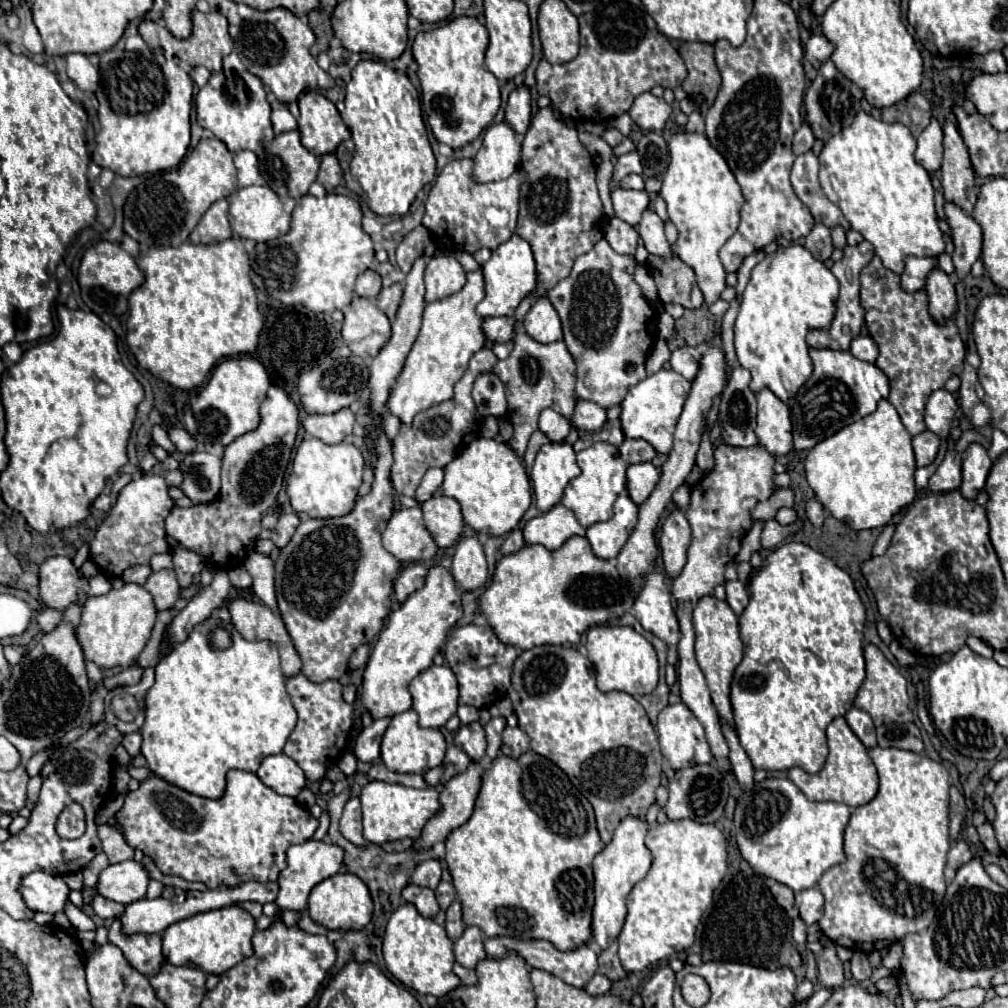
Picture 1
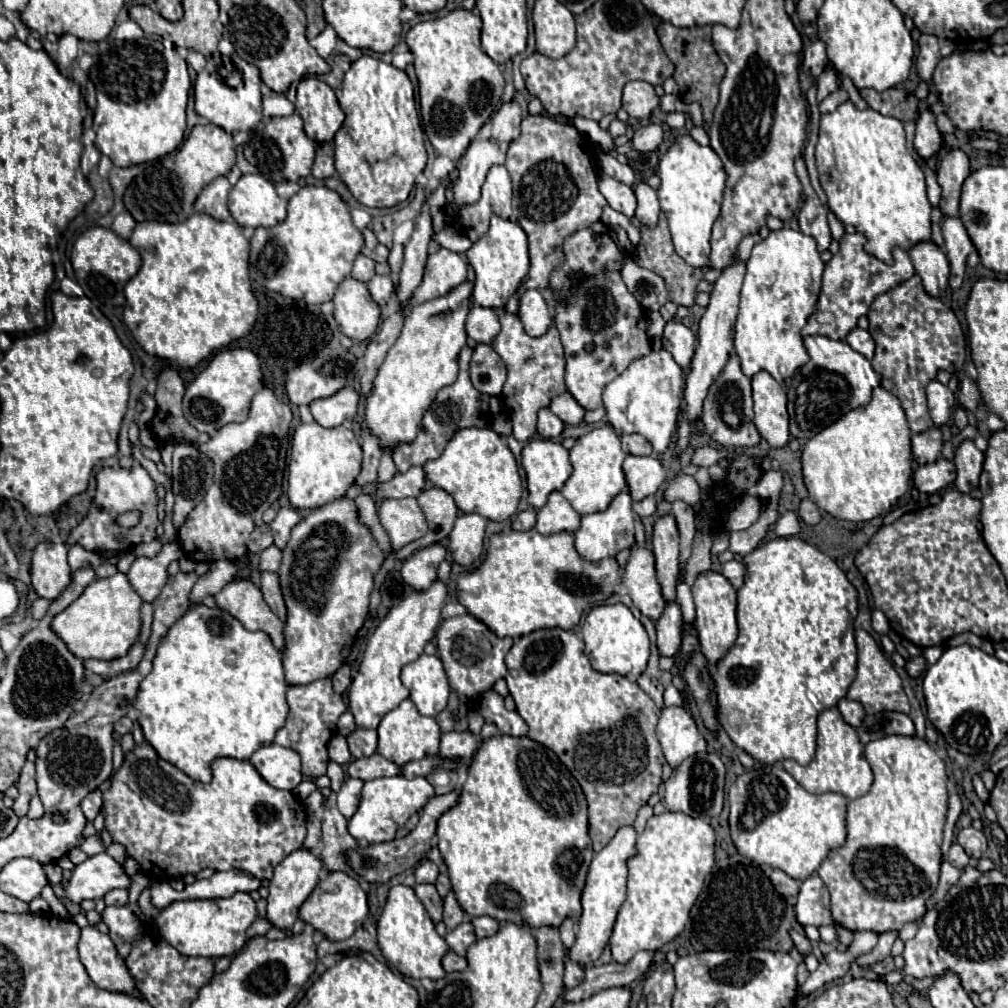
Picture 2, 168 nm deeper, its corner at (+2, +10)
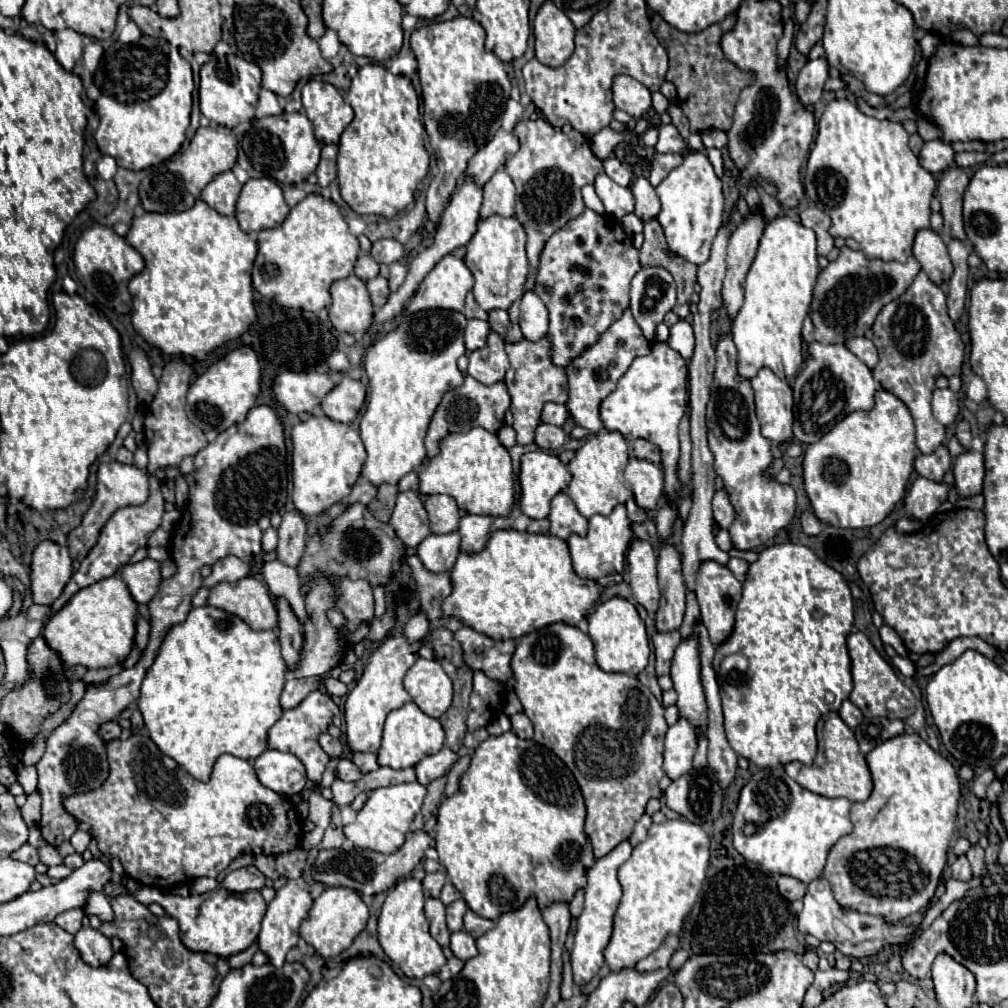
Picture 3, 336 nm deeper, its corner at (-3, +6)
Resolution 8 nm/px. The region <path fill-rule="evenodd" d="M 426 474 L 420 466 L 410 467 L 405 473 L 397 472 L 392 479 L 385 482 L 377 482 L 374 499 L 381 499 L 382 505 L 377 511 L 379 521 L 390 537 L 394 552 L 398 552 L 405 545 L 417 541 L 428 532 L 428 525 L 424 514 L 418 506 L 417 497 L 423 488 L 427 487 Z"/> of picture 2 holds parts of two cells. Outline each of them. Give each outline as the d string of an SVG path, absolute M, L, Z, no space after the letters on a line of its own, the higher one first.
M420 466L410 467L405 473L397 472L392 479L385 482L377 482L374 499L394 498L401 499L403 497L417 498L423 488L427 487L426 474Z
M386 498L381 503L377 511L378 518L390 537L394 552L424 537L428 532L426 518L418 506L417 498Z

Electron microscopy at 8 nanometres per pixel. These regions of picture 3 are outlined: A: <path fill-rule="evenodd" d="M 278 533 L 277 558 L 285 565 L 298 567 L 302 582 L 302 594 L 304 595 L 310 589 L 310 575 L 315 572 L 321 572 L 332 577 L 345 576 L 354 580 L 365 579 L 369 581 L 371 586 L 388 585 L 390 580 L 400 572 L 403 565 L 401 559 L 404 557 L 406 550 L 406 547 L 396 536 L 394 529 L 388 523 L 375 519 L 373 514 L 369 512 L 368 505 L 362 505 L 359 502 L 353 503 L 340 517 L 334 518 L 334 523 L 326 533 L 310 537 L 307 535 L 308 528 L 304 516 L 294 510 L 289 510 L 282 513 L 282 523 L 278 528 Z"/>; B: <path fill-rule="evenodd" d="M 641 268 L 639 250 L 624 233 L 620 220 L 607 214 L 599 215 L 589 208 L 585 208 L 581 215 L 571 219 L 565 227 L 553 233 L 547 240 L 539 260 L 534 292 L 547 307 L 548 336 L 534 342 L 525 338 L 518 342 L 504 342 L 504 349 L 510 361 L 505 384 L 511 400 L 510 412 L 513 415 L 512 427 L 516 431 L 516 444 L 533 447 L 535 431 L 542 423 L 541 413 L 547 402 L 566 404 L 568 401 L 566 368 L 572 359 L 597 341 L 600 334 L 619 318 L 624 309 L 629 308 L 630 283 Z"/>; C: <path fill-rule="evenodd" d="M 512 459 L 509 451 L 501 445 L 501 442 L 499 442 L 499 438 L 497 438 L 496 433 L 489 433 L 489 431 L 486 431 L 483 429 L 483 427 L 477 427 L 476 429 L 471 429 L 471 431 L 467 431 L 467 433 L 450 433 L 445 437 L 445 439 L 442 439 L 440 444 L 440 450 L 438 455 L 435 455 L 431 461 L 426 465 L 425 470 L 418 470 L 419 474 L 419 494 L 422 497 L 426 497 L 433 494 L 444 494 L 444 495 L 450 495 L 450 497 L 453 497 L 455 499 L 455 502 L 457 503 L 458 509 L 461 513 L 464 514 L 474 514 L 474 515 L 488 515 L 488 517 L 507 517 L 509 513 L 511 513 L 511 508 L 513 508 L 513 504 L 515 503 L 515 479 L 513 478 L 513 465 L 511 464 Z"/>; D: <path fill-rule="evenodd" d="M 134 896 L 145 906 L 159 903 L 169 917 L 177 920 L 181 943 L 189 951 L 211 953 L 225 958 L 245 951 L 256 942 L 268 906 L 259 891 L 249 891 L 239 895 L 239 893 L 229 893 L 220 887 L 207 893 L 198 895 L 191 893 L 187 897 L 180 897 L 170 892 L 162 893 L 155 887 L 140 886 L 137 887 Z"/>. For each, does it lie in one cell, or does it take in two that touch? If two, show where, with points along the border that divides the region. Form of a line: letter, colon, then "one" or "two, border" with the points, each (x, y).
A: two, border (309, 537), (305, 543), (304, 553), (297, 563), (298, 566)
B: two, border (548, 336), (550, 339), (551, 359), (556, 364), (566, 367)
C: one
D: one

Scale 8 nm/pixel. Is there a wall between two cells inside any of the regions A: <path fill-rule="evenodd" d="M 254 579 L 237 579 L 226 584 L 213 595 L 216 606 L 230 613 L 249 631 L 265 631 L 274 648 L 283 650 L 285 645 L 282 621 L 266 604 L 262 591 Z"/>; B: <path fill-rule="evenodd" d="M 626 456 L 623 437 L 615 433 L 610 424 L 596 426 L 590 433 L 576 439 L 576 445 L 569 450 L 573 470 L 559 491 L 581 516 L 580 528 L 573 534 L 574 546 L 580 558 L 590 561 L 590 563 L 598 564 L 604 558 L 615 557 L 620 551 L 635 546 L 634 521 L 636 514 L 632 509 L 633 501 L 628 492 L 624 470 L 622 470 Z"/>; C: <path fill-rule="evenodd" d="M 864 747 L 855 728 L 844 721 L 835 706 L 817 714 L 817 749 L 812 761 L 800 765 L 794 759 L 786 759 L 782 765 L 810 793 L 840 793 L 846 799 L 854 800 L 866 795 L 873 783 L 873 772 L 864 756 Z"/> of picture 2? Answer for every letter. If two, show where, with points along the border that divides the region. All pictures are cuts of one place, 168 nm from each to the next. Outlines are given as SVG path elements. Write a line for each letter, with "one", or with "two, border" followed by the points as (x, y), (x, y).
A: one
B: two, border (627, 491), (621, 491), (603, 510), (588, 512), (581, 516)
C: one

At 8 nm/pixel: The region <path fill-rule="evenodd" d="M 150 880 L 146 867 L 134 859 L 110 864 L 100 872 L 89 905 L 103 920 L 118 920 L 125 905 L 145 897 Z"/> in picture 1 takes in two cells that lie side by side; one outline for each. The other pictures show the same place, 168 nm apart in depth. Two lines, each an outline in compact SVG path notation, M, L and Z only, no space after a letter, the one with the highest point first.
M129 859L104 868L98 876L96 890L105 899L125 906L145 897L150 880L146 867Z
M94 889L92 900L90 900L89 905L94 909L94 913L103 920L109 918L118 920L119 915L122 915L124 911L124 906L122 906L121 903L105 899L96 889Z

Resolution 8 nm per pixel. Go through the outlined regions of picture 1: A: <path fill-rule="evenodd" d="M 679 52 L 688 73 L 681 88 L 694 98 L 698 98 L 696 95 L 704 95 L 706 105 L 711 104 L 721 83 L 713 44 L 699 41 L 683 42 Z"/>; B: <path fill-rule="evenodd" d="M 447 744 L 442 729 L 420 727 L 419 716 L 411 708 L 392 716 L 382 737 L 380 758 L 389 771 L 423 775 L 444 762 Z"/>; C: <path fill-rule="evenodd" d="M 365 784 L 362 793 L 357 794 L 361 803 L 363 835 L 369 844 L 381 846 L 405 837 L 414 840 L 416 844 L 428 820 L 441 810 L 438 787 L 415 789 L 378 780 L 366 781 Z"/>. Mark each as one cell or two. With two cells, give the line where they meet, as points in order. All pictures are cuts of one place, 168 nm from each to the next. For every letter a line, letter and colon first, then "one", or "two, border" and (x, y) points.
A: one
B: one
C: one

